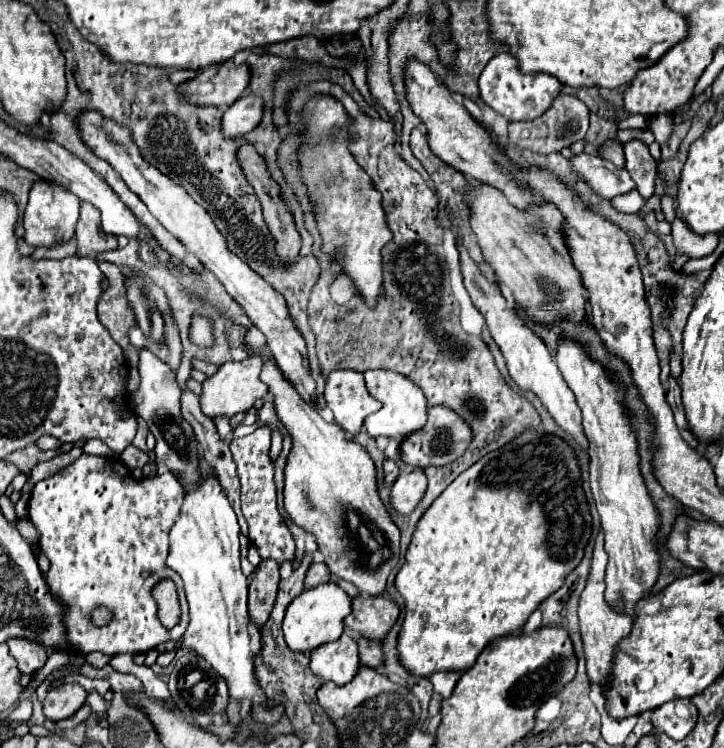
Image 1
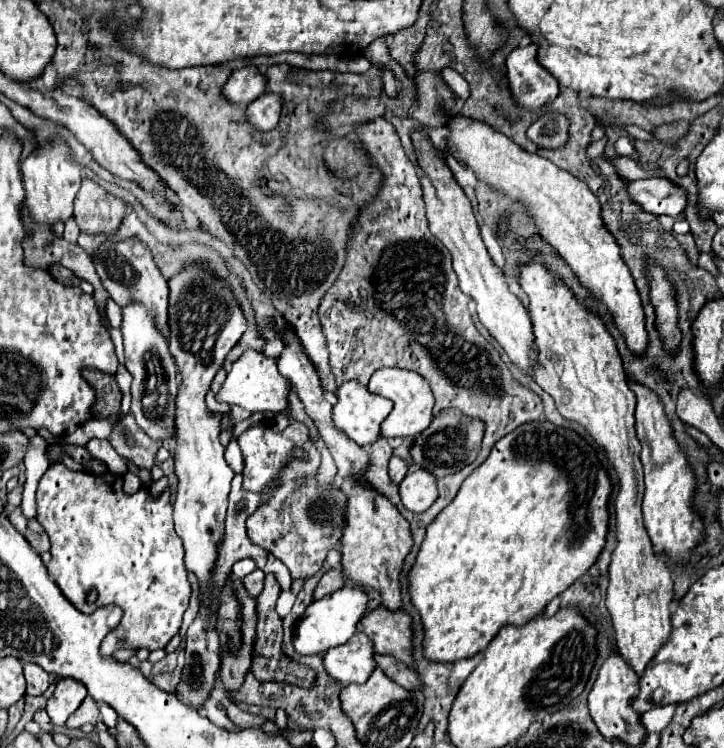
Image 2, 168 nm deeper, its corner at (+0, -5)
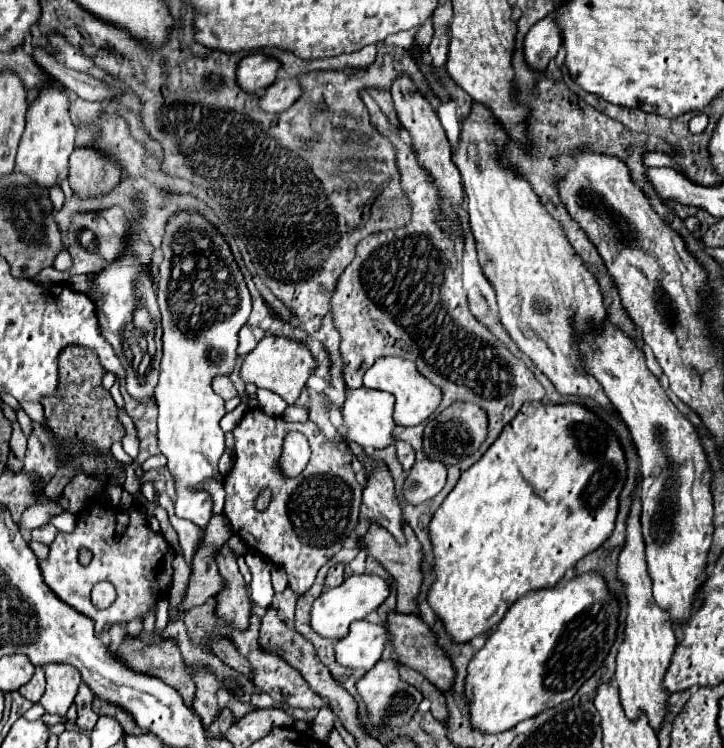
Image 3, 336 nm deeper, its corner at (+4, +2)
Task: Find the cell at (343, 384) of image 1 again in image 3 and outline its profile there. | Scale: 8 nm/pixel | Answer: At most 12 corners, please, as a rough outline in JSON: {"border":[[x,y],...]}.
{"border":[[346,390],[348,438],[388,448],[396,426],[392,394]]}

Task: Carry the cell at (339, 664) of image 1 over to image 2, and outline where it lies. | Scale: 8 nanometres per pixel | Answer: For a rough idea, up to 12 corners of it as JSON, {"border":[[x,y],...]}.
{"border":[[364,633],[326,651],[326,673],[342,685],[364,683],[376,669]]}

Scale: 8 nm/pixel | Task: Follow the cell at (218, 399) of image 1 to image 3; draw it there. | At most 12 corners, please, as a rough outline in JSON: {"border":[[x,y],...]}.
{"border":[[266,334],[240,376],[294,404],[316,370],[310,350]]}

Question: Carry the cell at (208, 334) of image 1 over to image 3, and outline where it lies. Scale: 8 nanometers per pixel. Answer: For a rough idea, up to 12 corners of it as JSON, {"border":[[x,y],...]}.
{"border":[[198,212],[168,218],[158,274],[158,446],[176,516],[205,529],[222,478],[216,376],[252,296]]}

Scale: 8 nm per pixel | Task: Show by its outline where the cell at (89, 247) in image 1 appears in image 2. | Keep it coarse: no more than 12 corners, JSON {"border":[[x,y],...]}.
{"border":[[88,179],[74,199],[86,235],[114,237],[128,207]]}

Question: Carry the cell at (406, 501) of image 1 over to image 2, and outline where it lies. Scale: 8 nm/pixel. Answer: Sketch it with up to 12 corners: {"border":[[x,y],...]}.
{"border":[[416,469],[400,483],[402,505],[412,513],[436,501],[436,477]]}

